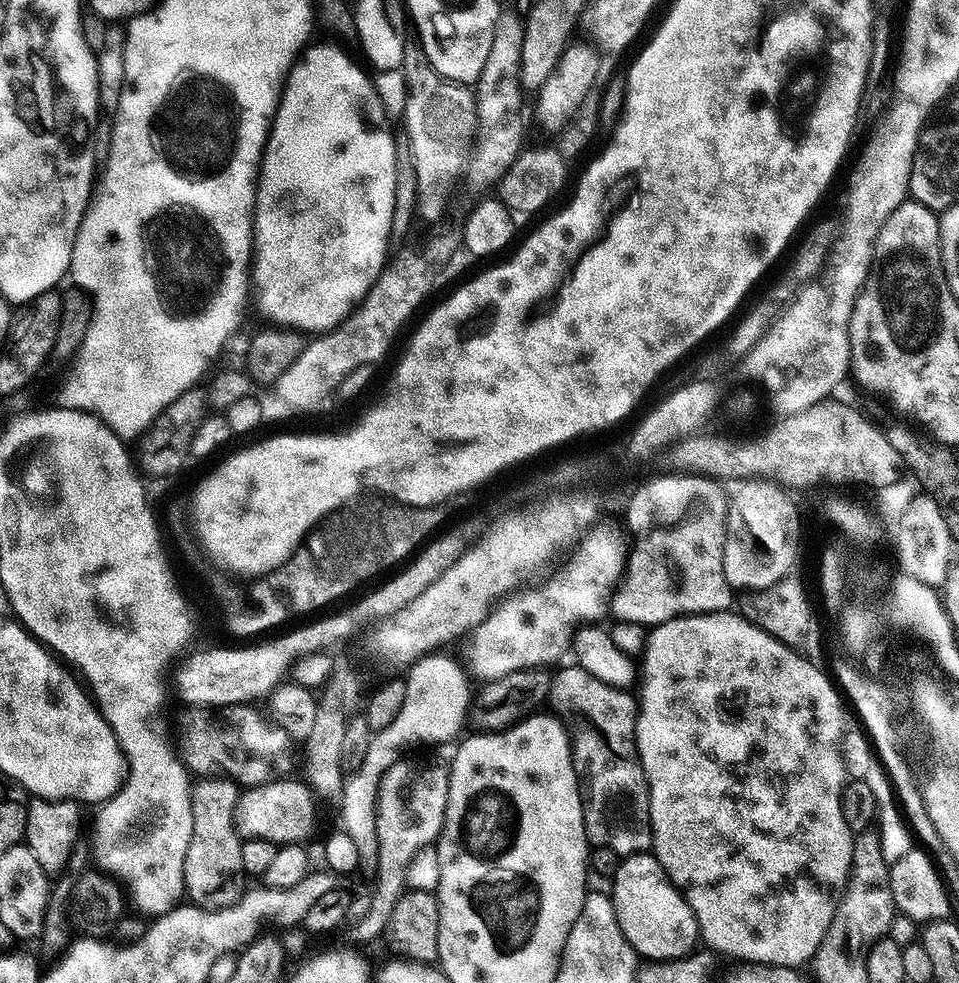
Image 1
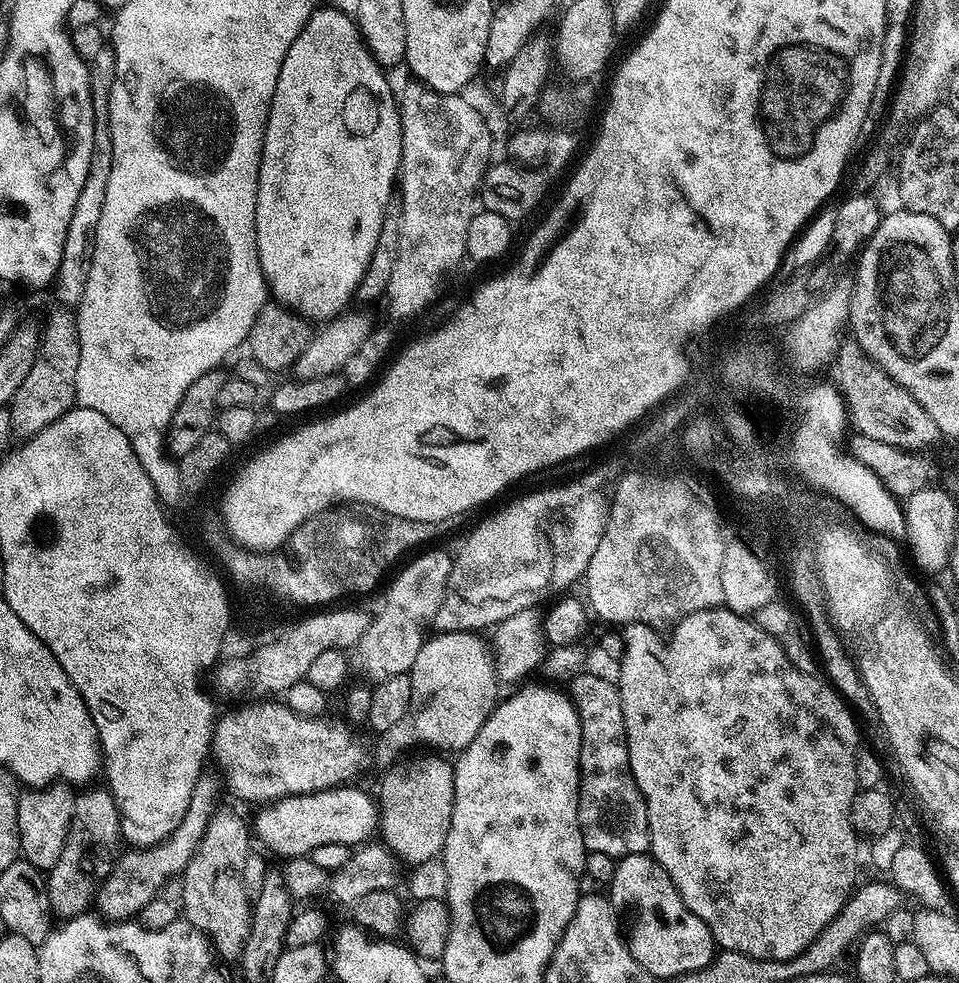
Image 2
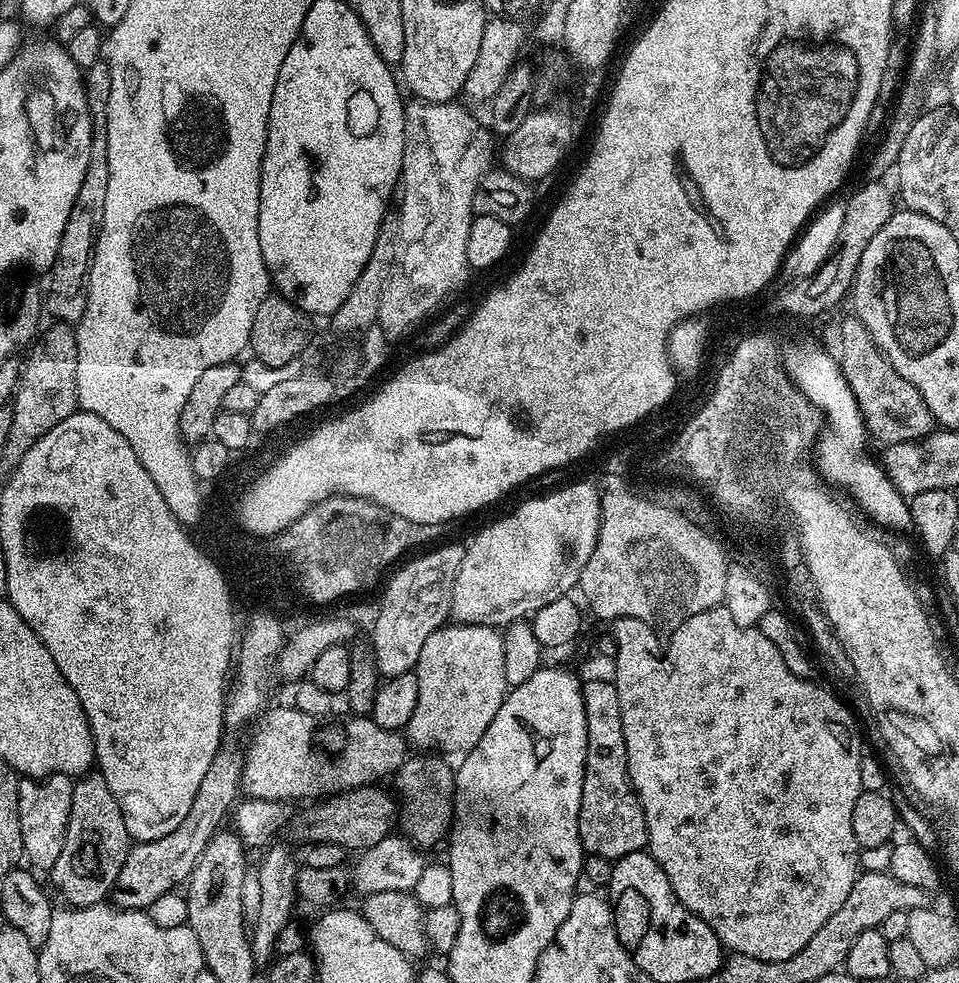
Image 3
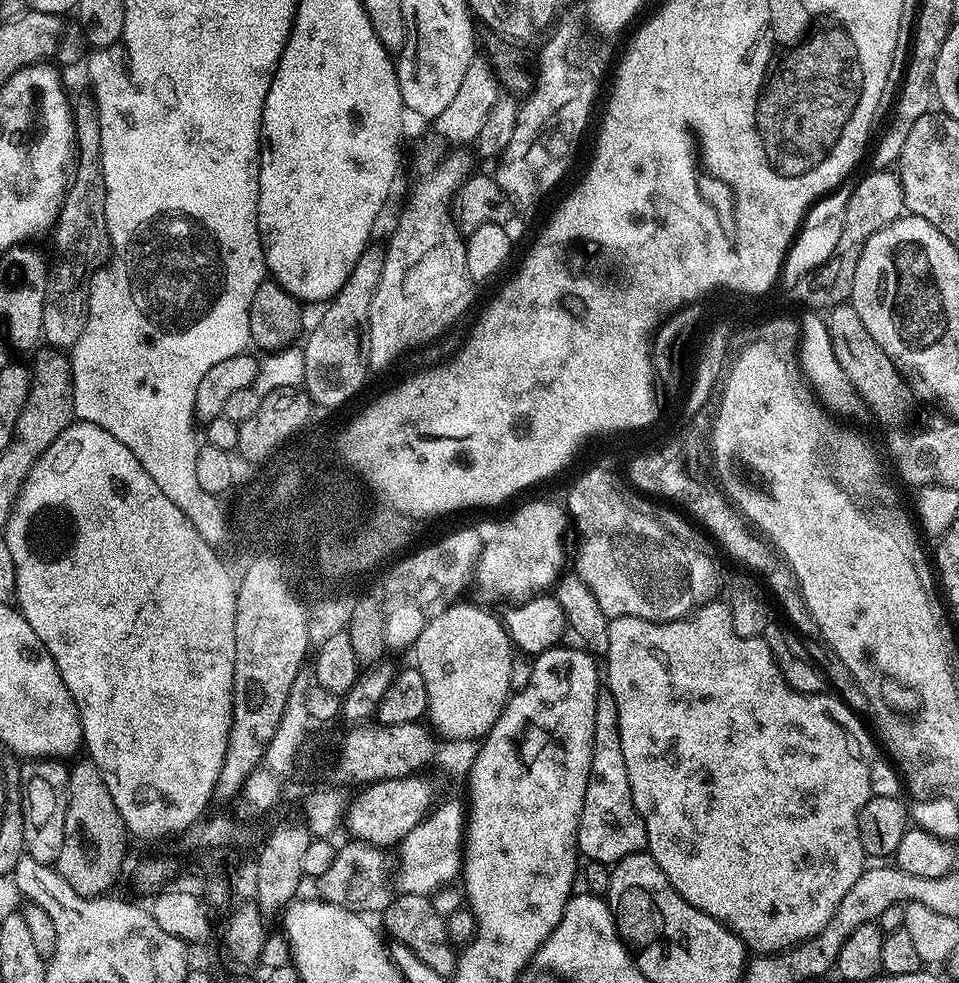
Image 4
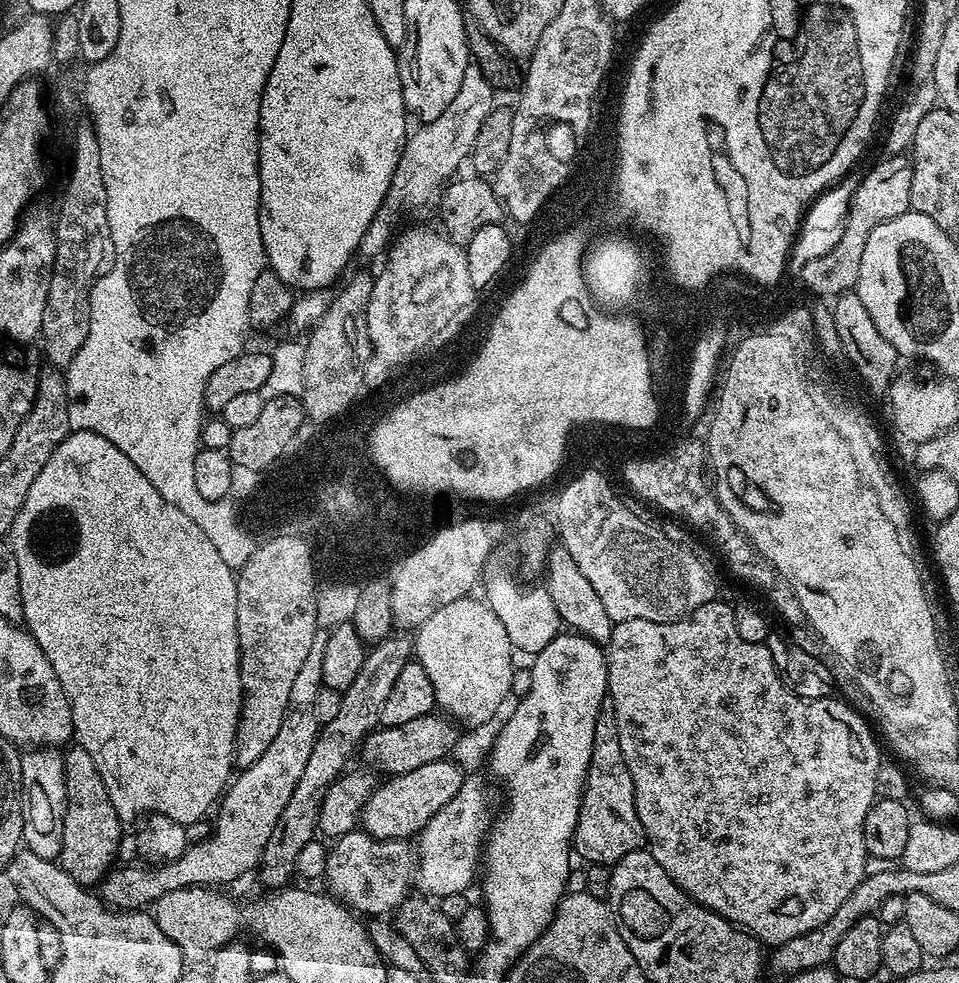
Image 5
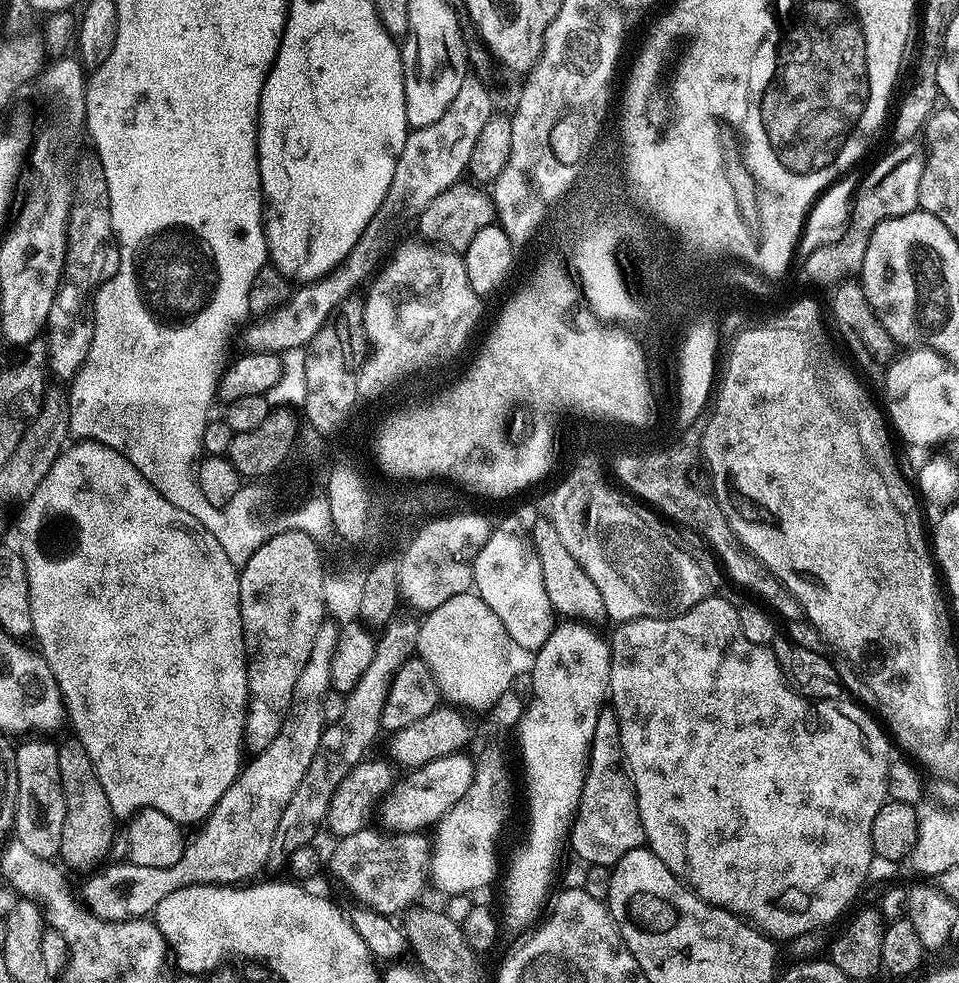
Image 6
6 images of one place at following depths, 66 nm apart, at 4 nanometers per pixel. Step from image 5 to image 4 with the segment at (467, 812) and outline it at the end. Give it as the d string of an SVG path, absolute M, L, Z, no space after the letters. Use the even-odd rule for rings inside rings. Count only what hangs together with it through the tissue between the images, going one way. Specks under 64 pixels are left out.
M450 800L440 806L438 804L418 826L410 830L396 848L404 869L396 876L395 889L402 894L428 896L451 883L453 881L451 879L455 875L457 877L462 868L465 824L466 812L463 803Z

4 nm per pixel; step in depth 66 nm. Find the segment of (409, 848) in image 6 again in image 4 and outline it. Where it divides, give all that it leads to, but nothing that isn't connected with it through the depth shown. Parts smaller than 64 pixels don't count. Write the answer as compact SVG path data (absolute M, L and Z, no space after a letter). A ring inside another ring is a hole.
M353 839L352 844L340 844L336 850L334 862L326 870L326 874L315 877L315 895L325 900L327 904L342 906L351 912L369 914L368 912L383 913L390 899L390 882L384 874L385 853L372 844L364 844Z

